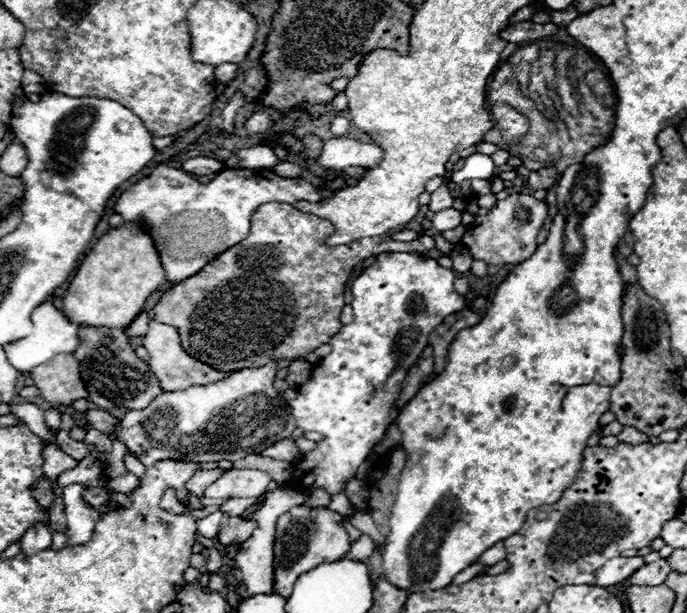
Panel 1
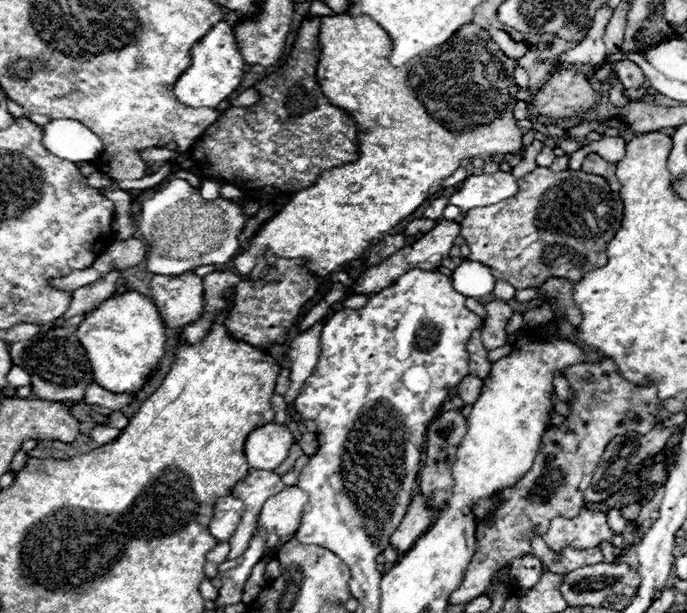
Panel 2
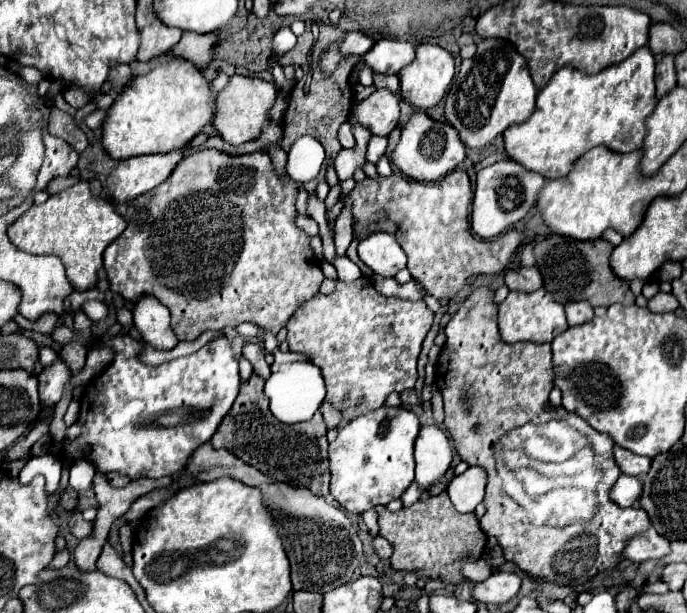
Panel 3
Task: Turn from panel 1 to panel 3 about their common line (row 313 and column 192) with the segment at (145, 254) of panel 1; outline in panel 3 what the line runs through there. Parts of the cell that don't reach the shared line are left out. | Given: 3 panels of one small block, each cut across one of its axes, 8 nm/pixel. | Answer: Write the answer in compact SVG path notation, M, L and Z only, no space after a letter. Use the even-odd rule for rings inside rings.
M166 60L160 62L154 70L148 74L136 76L122 94L116 96L116 102L108 110L108 116L102 126L102 144L108 150L108 154L116 160L124 160L130 156L140 156L140 154L164 154L172 150L180 150L190 140L204 130L206 124L214 120L214 92L210 86L210 80L202 74L200 68L196 68L188 60Z

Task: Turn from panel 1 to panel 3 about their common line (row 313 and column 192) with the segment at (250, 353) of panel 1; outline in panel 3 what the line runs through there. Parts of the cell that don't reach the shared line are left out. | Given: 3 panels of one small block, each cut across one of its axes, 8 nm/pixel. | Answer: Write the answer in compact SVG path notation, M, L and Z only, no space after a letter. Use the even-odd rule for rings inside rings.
M198 150L198 152L182 158L180 160L180 178L170 176L164 184L158 186L158 192L146 192L146 194L134 198L132 202L116 206L116 212L128 222L128 226L104 252L104 268L106 268L108 280L110 280L110 290L130 302L138 302L142 296L154 296L154 298L162 300L162 304L170 310L172 330L176 332L178 340L190 342L190 340L196 340L206 330L224 330L228 326L234 328L242 322L250 322L266 332L278 334L282 328L286 328L286 322L294 314L294 310L300 308L306 300L310 300L318 292L318 288L324 280L320 264L310 248L310 236L302 228L296 226L296 216L298 216L296 194L298 194L296 182L288 176L278 176L272 166L272 160L270 160L270 156L266 156L266 152L228 156L218 150Z

